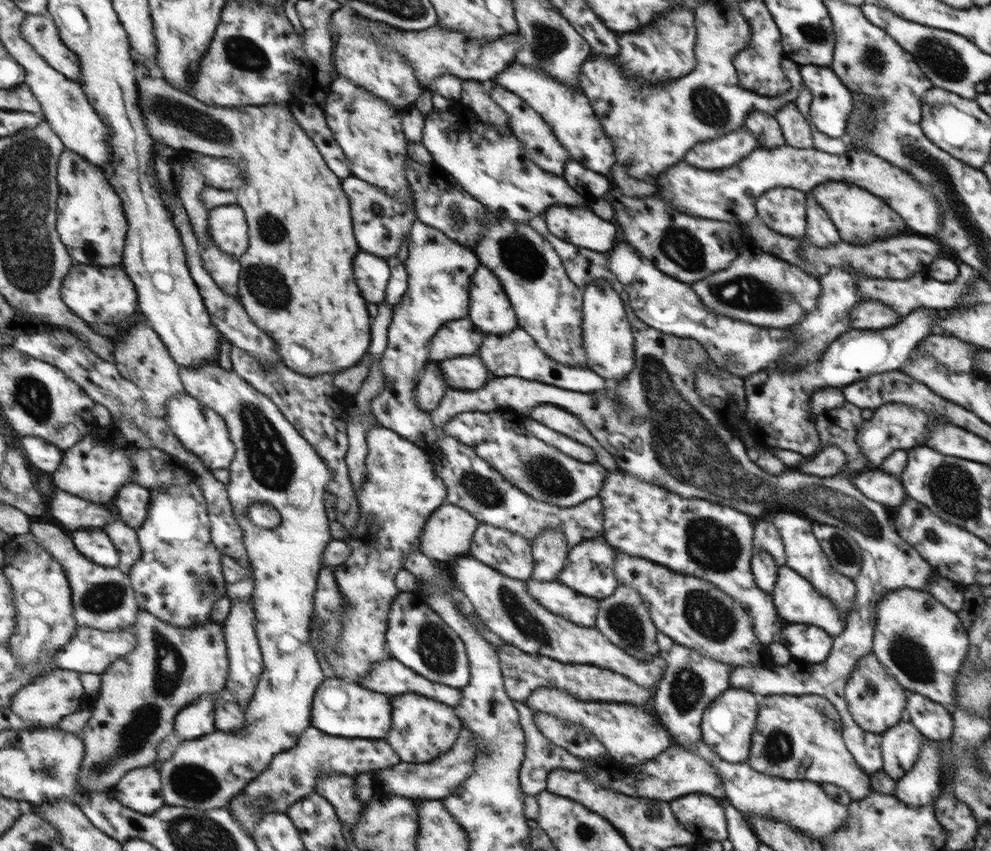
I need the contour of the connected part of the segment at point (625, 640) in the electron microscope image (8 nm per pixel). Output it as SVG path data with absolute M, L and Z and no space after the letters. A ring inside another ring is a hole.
M620 585L616 587L611 597L599 601L599 609L595 627L600 632L604 632L604 636L608 640L613 641L620 648L626 649L634 657L640 660L652 660L658 652L658 644L656 644L656 626L650 620L648 614L648 605L640 593L631 586Z

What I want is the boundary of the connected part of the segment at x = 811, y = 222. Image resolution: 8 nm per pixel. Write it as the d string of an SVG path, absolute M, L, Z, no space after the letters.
M808 191L806 193L806 230L805 238L808 242L819 247L828 247L840 243L843 238L837 225L823 205L818 204L816 198Z

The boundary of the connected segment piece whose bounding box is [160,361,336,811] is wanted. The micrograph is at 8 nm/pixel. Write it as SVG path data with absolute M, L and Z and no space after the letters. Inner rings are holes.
M220 361L208 363L206 367L181 366L181 372L187 392L199 397L204 404L216 409L227 420L232 441L237 447L236 460L230 469L229 488L235 514L245 530L247 549L255 570L257 582L254 605L259 615L258 631L266 664L256 696L246 708L248 720L244 730L217 730L198 740L183 741L175 749L172 758L160 764L168 805L210 811L230 805L252 780L256 780L271 767L279 754L296 748L302 735L313 726L314 700L327 678L318 658L317 647L312 642L312 624L316 610L315 596L324 571L325 554L335 539L326 497L327 488L332 480L336 480L336 474L332 473L331 466L320 455L319 450L284 414L280 405L271 396L250 384L239 372L234 369L225 370L220 366ZM260 502L271 503L283 515L283 523L278 528L260 528L251 520L251 509Z

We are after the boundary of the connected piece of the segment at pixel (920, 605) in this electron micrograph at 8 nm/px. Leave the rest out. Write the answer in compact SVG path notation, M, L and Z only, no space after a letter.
M899 588L883 593L875 608L878 627L875 631L874 653L897 681L911 693L927 696L953 713L958 699L958 678L963 661L970 652L971 643L967 629L958 613L952 612L928 591Z

